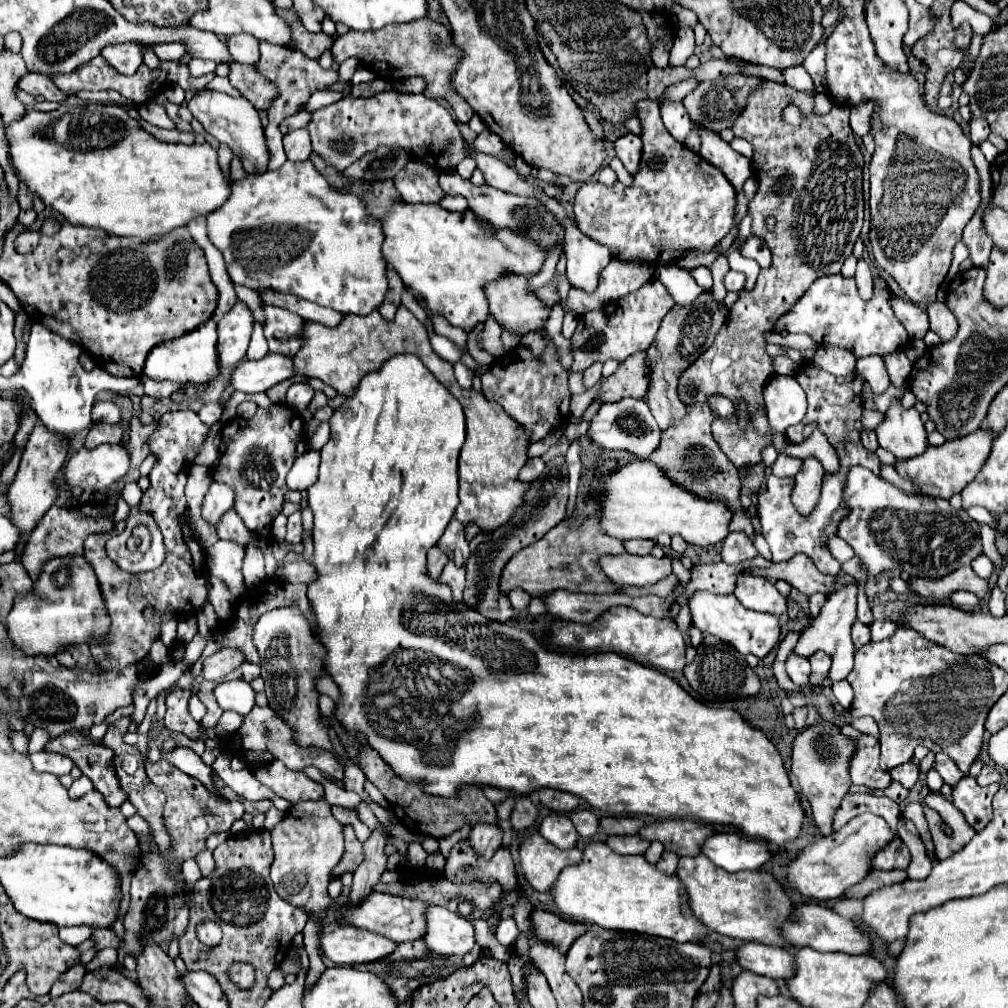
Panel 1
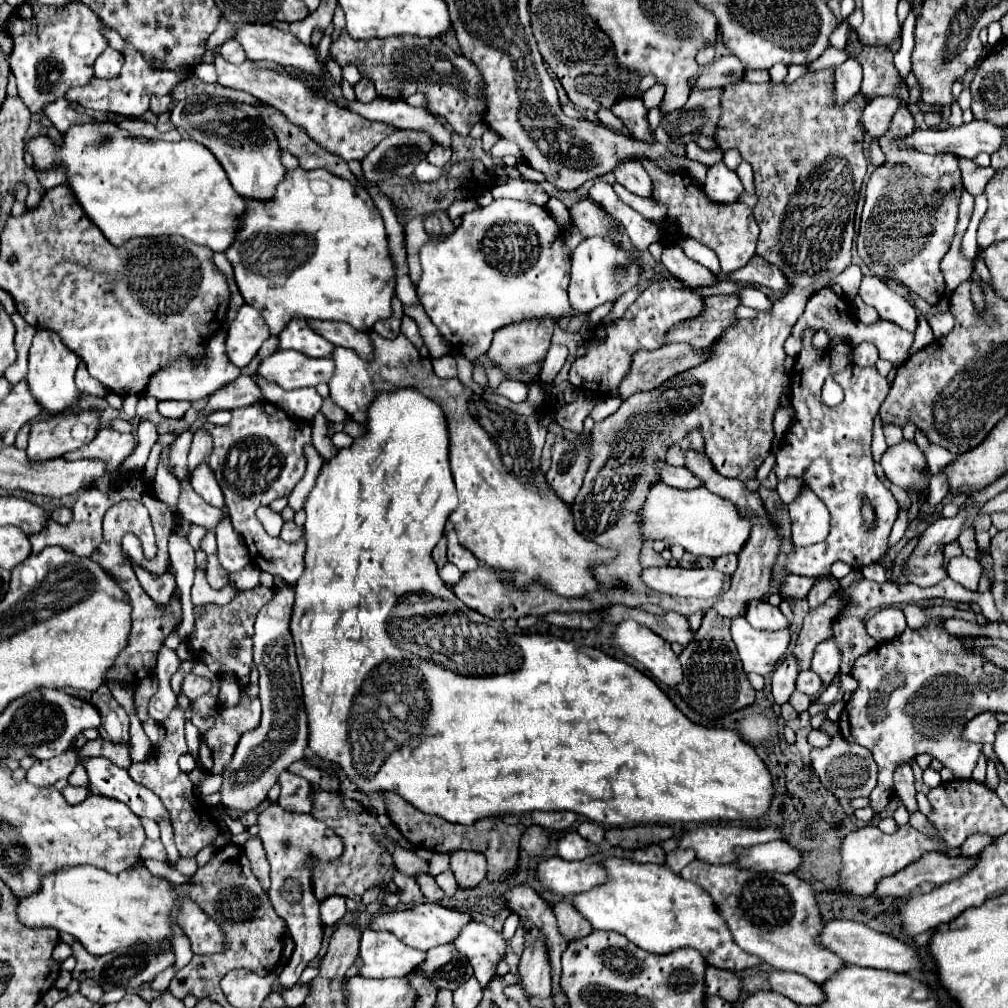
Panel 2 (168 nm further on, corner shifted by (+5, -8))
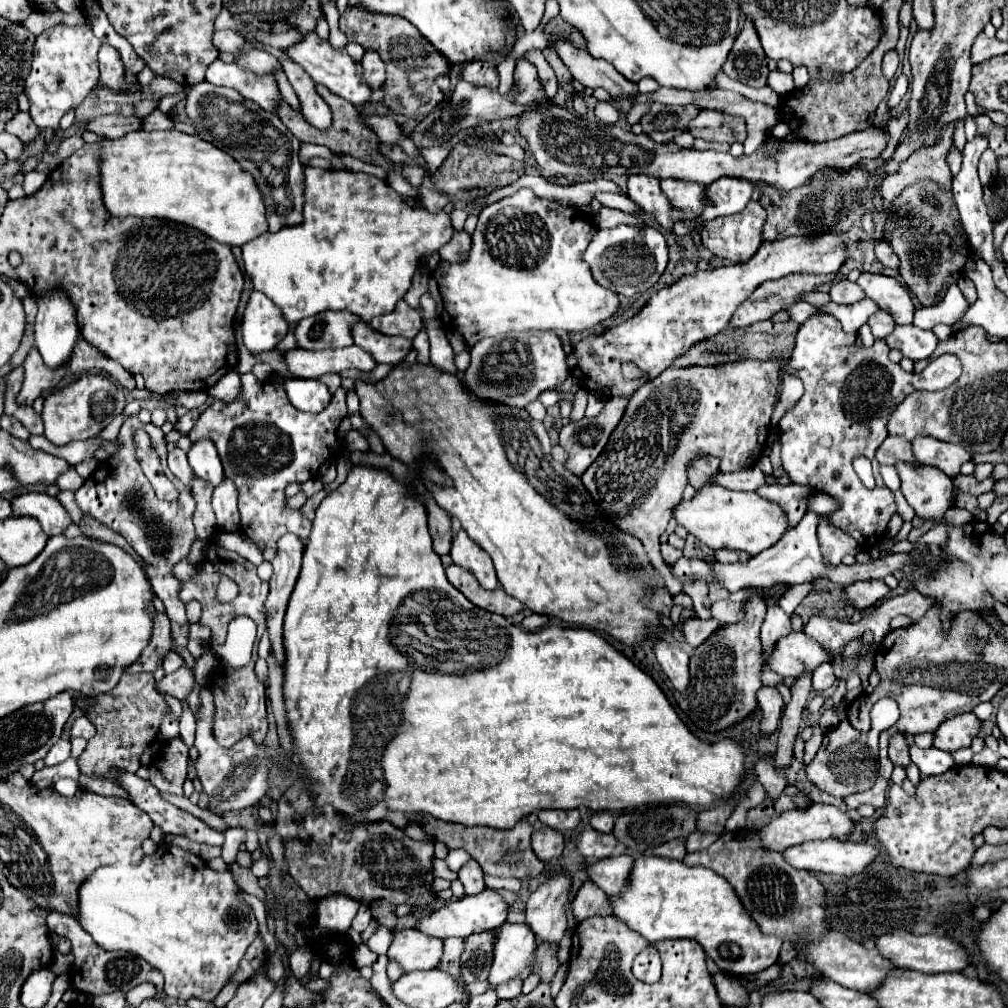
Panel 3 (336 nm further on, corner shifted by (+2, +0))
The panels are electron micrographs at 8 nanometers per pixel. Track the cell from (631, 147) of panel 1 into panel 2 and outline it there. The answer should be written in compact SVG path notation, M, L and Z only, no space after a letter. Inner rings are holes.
M624 161L624 165L620 165L620 169L614 171L614 175L616 181L624 185L630 193L646 199L652 197L652 179L638 161Z

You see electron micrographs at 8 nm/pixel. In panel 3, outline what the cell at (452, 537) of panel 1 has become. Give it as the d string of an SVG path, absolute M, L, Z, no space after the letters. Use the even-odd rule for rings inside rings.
M459 529L459 533L453 539L451 559L453 563L473 571L473 575L485 589L495 589L499 585L491 557L483 549L479 549L479 545L471 541L471 537L467 537L465 529Z

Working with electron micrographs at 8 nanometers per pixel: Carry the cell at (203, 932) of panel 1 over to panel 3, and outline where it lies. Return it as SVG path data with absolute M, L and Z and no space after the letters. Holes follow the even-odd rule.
M165 845L165 853L159 849L153 855L145 855L139 865L105 865L95 869L95 873L79 885L75 919L99 947L141 955L157 967L165 975L165 995L181 1001L189 997L211 1001L235 973L257 933L257 919L251 907L235 897L237 889L229 871L211 871L201 857L181 847Z

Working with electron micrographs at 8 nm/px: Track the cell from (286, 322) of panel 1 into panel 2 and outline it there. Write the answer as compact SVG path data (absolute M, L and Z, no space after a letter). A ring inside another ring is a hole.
M294 319L288 323L284 333L280 333L280 349L294 349L308 357L328 357L336 345L320 337L304 319Z

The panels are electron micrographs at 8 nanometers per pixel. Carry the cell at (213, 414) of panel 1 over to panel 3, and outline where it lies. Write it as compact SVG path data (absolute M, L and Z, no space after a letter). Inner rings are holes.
M171 449L169 451L169 469L171 473L191 489L193 483L193 473L191 473L191 465L187 461L187 453L181 449Z

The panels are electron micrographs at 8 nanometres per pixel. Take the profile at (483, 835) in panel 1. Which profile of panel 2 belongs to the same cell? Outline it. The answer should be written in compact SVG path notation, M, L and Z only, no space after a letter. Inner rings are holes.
M460 851L450 855L450 869L458 881L458 889L472 889L486 877L486 861L480 853Z

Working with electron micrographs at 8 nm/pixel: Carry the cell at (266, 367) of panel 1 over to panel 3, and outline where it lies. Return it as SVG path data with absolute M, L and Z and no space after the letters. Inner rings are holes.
M349 345L343 349L327 349L323 353L295 347L285 351L283 359L289 373L303 379L319 379L321 375L339 373L343 369L371 371L377 365L375 359L357 345Z

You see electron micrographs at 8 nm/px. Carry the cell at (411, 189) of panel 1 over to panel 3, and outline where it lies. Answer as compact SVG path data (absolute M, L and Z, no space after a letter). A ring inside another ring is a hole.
M453 231L453 237L447 245L439 249L441 259L445 261L463 261L467 257L467 251L471 247L471 237L467 231Z

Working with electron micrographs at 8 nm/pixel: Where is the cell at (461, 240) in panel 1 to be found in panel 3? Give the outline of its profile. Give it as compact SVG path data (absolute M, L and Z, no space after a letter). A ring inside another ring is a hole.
M527 187L483 209L471 235L469 257L461 263L441 261L429 277L429 295L439 301L437 313L441 325L459 331L467 347L473 347L483 337L499 337L509 331L563 329L577 333L611 317L619 307L617 293L597 285L589 265L583 261L583 253L595 231L593 221L585 219L577 209L545 201Z

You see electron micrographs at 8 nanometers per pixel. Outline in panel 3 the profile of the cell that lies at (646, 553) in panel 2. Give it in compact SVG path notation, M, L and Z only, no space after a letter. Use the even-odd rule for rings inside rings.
M663 543L663 545L661 545L661 555L663 555L663 561L665 561L667 565L673 565L673 563L681 557L681 551L675 549L675 547L671 547L669 543Z

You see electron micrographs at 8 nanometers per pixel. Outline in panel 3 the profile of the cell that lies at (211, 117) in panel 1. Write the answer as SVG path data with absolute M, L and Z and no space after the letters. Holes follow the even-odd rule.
M203 81L199 85L187 85L185 95L187 95L185 117L197 129L197 135L203 137L205 141L213 143L215 147L223 149L231 157L235 157L235 161L239 161L247 173L255 175L255 181L259 185L259 191L261 191L261 197L263 197L265 209L267 209L269 231L275 233L285 225L301 223L303 221L303 215L301 215L301 211L303 211L303 167L299 163L298 155L301 142L281 123L281 119L275 113L267 113L267 111L259 109L257 105L253 105L253 101L239 97L239 93L235 93L235 89L217 87L207 81Z

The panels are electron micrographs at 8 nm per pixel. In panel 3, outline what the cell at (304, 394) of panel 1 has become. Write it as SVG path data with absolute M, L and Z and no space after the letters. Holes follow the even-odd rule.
M281 379L281 387L285 389L289 401L299 409L299 411L309 411L309 413L321 413L327 403L331 401L331 393L327 387L317 379L317 381L307 381L307 379Z

